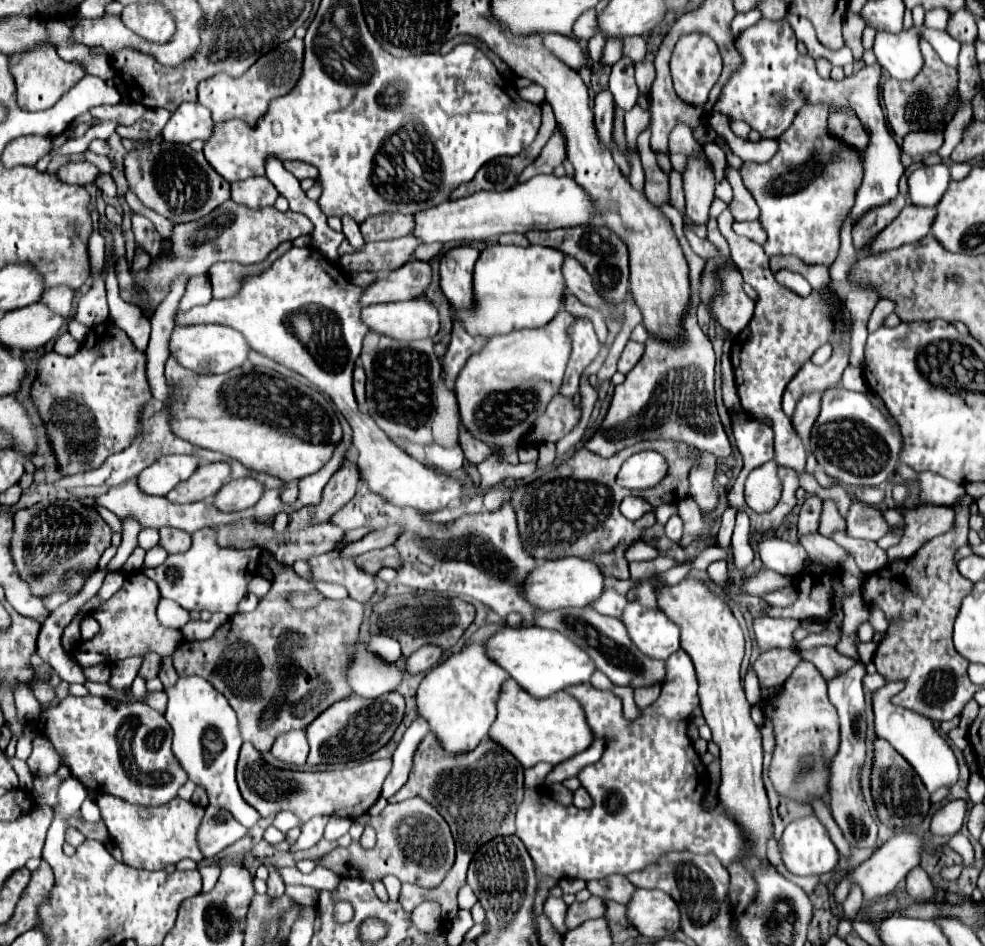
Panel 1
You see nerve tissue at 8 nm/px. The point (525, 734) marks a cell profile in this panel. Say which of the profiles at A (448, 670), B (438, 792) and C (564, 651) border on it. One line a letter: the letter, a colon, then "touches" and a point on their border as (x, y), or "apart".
A: touches (495, 706)
B: touches (507, 751)
C: touches (530, 693)

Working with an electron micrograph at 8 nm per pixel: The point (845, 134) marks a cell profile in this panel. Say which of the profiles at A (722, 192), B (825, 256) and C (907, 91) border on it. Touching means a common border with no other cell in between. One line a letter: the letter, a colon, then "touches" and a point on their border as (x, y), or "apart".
A: apart
B: touches (838, 139)
C: apart

